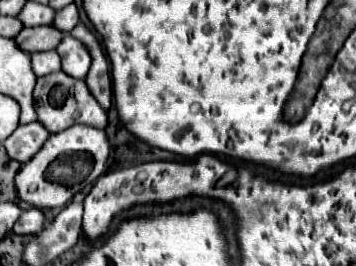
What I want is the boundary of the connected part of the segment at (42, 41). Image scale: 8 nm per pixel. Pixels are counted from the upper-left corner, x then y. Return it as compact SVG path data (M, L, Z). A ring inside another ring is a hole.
M40 25L40 27L26 27L16 35L16 43L28 51L28 53L36 53L36 51L50 51L56 49L58 43L62 41L66 33L54 29L52 25Z

